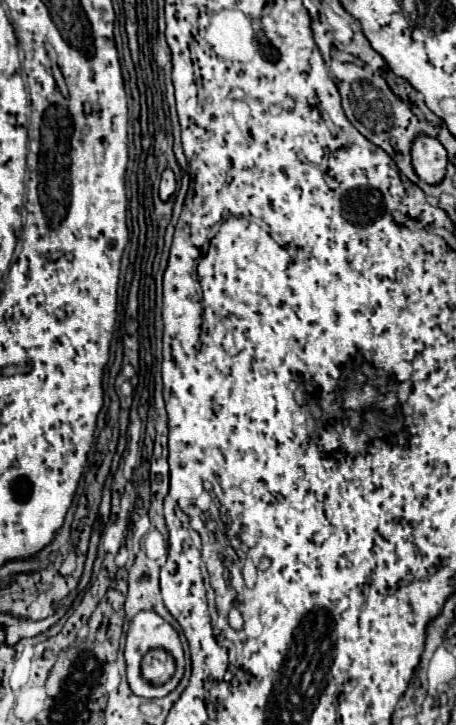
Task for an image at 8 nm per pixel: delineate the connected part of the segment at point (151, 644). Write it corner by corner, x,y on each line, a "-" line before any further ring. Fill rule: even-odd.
139,612
131,624
129,624
129,632
127,632
127,642
125,642
125,662
127,662
127,680
129,680
129,686
131,690
141,696
141,698
161,698
161,696
167,696
181,680
183,676
183,666
185,666
185,660
183,660
183,648
181,648
181,640
179,640
179,634
175,632
175,628
165,622
157,612
-
151,650
165,650
169,652
173,658
175,658
175,674
169,678
169,682
161,684
161,686
155,686
155,684
149,684
143,676
141,676
141,660
145,656
145,652
151,652

